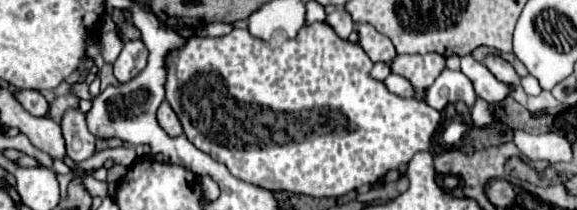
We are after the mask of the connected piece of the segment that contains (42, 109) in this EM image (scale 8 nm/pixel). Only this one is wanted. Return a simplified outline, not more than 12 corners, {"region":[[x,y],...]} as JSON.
{"region":[[20,91],[16,99],[34,117],[48,113],[38,91]]}

